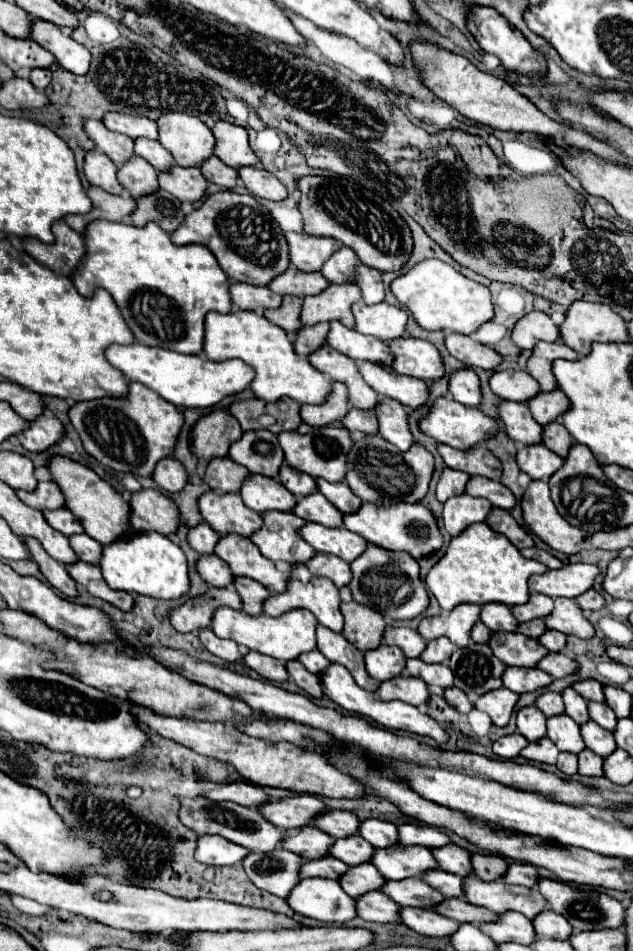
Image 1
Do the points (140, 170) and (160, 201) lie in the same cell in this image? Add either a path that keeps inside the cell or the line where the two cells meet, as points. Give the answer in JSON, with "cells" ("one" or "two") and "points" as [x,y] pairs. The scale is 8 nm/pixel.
{"cells":"two","points":[[134,198],[154,193],[154,191],[157,191],[159,188]]}

